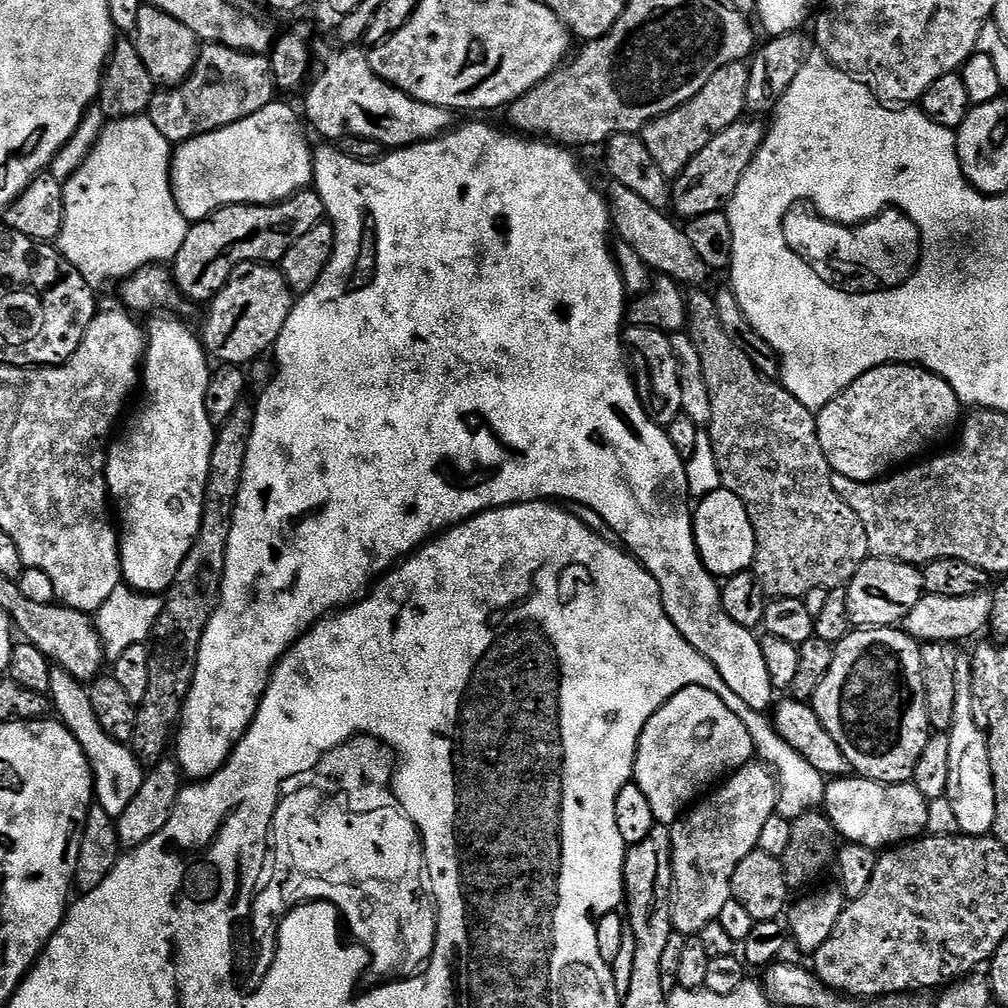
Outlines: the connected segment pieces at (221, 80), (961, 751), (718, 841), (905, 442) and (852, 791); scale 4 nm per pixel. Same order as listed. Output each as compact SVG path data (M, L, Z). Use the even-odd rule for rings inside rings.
M205 43L201 47L200 58L190 75L175 88L157 91L149 103L146 115L154 122L154 126L158 126L158 134L162 134L162 138L166 138L169 144L177 146L198 135L218 131L240 119L249 118L255 111L272 102L277 92L272 62L267 55L239 52L230 46Z
M967 659L956 660L956 701L954 722L948 732L950 738L950 782L946 805L952 811L956 824L965 836L987 836L994 826L996 795L994 778L990 770L988 738L980 727L972 709L972 666Z
M763 763L745 764L712 791L709 791L695 806L689 807L670 828L672 834L672 927L684 938L695 937L707 924L719 921L722 906L726 906L726 902L732 899L732 879L738 862L742 862L742 858L757 851L766 821L777 815L776 777L772 769Z
M883 364L819 409L816 433L833 472L871 484L923 457L927 444L942 439L961 420L960 399L945 380L914 364Z
M861 776L831 779L824 790L825 816L847 843L884 850L922 836L929 828L930 802L915 784L882 784Z

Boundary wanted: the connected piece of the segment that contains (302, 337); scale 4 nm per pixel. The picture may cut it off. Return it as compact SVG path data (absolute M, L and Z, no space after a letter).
M464 124L461 128L456 126L445 132L444 135L437 136L434 140L426 140L422 144L412 144L408 148L397 148L389 151L370 164L342 154L339 147L336 146L324 146L328 148L319 149L317 147L315 149L312 176L314 191L322 198L326 220L336 232L336 241L334 242L332 257L322 274L322 278L318 278L314 287L309 292L303 293L293 303L292 312L286 318L286 326L282 326L282 334L278 334L274 345L276 377L269 382L268 389L260 396L260 401L255 401L254 404L252 433L248 439L248 449L244 459L244 473L242 474L240 493L236 499L236 509L234 510L232 529L230 530L230 542L224 555L224 577L220 587L220 602L217 604L214 614L202 634L202 646L198 650L198 666L194 674L194 682L188 692L188 699L184 702L184 710L178 725L178 735L174 740L174 752L176 748L174 759L179 764L181 773L189 781L207 780L225 764L229 756L232 755L232 749L244 737L245 730L252 725L252 720L255 718L260 705L260 699L263 698L264 692L268 689L268 681L272 678L272 669L280 663L280 659L288 653L288 649L317 620L323 620L325 616L335 613L337 610L343 610L350 604L357 603L360 597L369 591L373 581L383 576L385 572L391 572L401 558L415 552L423 544L428 543L433 536L441 532L447 532L455 524L462 524L471 516L488 512L491 508L509 508L511 504L564 502L560 500L569 500L570 503L581 504L582 507L589 508L594 515L600 516L601 522L613 532L611 535L631 555L635 556L640 565L656 579L666 614L670 618L670 622L674 622L674 626L682 634L682 638L686 638L686 642L690 642L690 646L694 646L694 650L698 650L698 654L705 656L715 666L718 674L722 674L722 682L726 682L726 686L730 686L730 690L734 690L734 694L738 694L738 698L742 698L742 702L746 702L746 706L762 713L767 713L773 707L774 689L770 682L770 673L766 670L766 661L762 658L762 646L757 633L751 628L738 626L738 622L734 622L734 618L730 618L730 614L726 614L726 610L722 610L722 602L720 601L721 585L718 583L717 577L708 572L704 563L700 561L700 551L696 549L696 535L692 533L694 512L690 504L688 508L690 497L688 494L686 462L680 457L678 450L674 450L674 446L670 446L667 431L661 425L652 421L646 414L646 410L636 393L636 388L632 384L632 373L628 371L622 339L622 329L626 324L626 293L624 291L624 280L620 276L620 268L616 265L613 245L611 243L608 245L610 217L607 199L602 195L601 189L599 192L598 189L592 188L591 182L584 177L584 172L580 169L579 162L576 161L577 153L575 151L559 144L545 142L540 138L525 139L523 135L509 134L503 127L501 128L491 128L488 124Z

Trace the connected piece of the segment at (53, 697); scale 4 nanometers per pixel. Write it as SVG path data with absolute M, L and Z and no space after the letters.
M53 667L47 695L60 723L67 726L74 738L78 738L78 746L82 746L86 754L92 771L95 803L113 818L120 816L122 810L130 806L134 794L138 794L138 786L142 786L144 781L145 769L128 744L118 743L114 738L110 738L110 734L106 734L106 730L102 730L102 725L94 714L94 706L90 706L88 689L81 681L74 679L66 670Z

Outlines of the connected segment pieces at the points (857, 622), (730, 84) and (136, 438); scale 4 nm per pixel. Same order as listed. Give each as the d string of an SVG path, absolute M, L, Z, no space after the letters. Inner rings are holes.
M869 558L846 586L848 619L856 628L891 628L904 621L925 594L924 574L917 565Z
M747 63L722 66L714 70L714 74L710 74L710 82L706 82L706 86L702 86L702 90L694 94L694 98L654 118L642 129L646 150L650 150L650 158L654 158L654 163L664 176L680 176L694 154L700 153L708 143L718 138L718 134L722 134L722 130L726 130L726 126L745 115L747 81Z
M152 318L146 324L146 347L144 349L144 362L142 365L142 392L144 388L144 409L132 428L132 433L125 440L113 439L106 449L104 461L104 477L108 483L108 494L111 503L120 512L124 512L124 528L122 524L122 535L120 536L120 575L127 587L136 592L145 594L164 594L168 587L174 582L186 554L190 554L190 546L198 534L198 526L202 522L202 510L204 509L204 495L206 494L206 482L210 474L210 454L216 441L217 429L210 422L206 414L206 386L210 382L213 369L208 368L210 357L204 351L204 346L199 335L196 336L180 320L160 320L164 318Z

